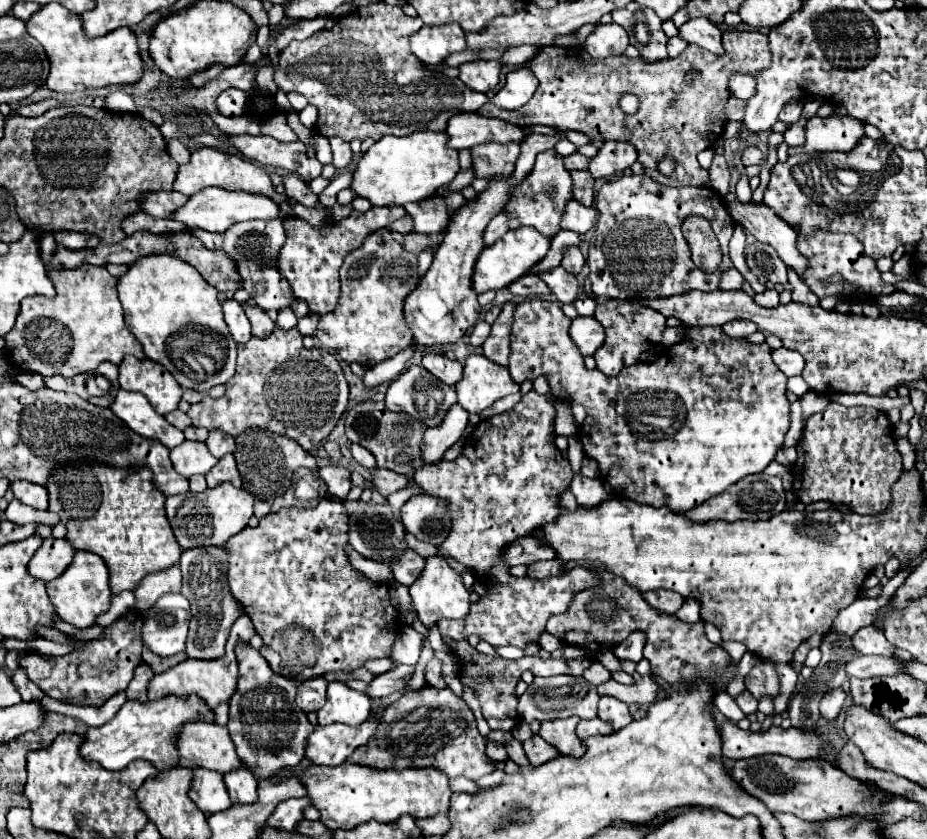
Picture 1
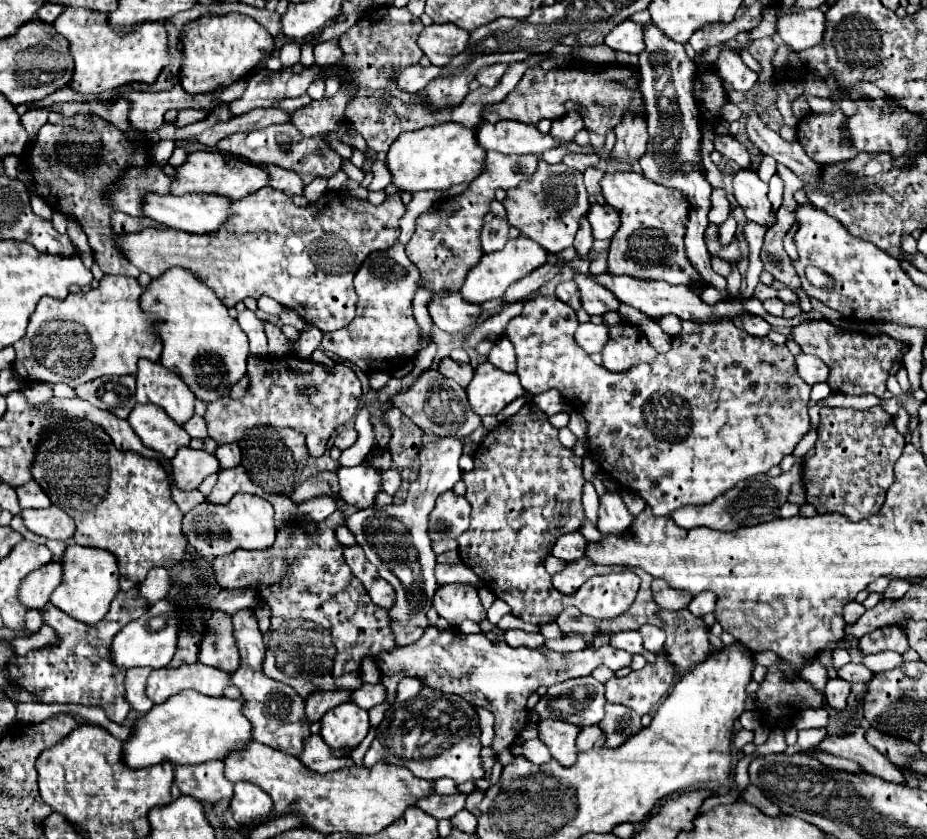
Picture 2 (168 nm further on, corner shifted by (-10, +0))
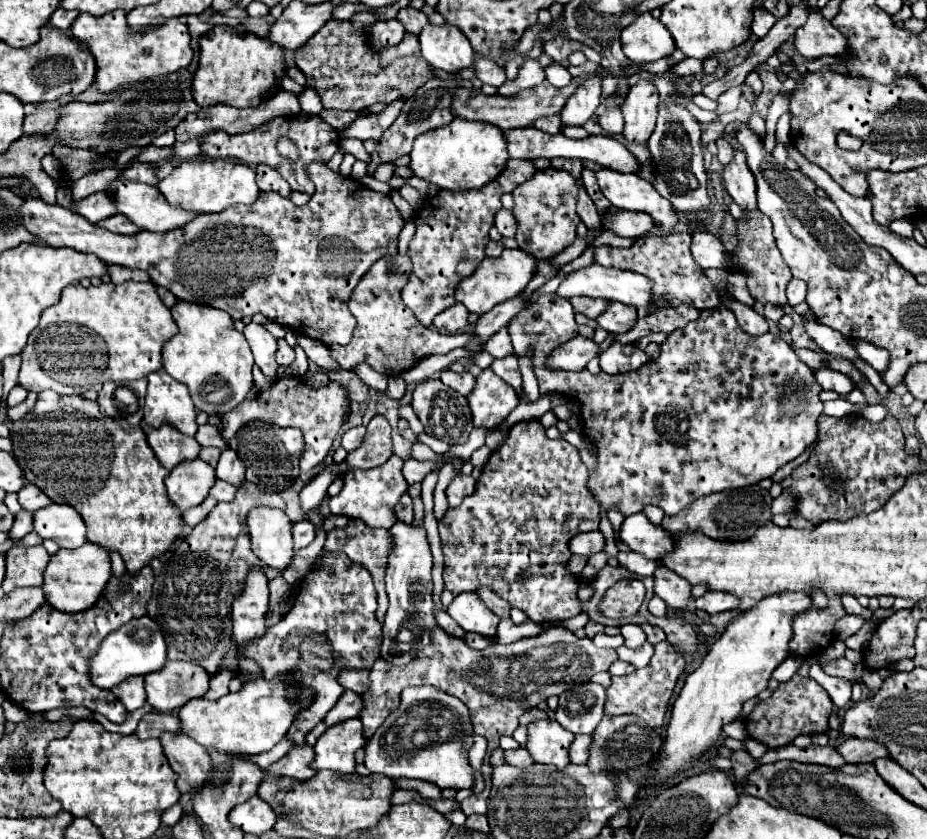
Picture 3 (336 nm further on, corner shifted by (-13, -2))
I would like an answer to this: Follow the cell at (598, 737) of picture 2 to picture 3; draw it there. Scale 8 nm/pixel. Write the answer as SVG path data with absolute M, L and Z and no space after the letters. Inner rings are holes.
M575 735L575 741L569 747L571 763L587 763L589 749L591 749L591 735Z

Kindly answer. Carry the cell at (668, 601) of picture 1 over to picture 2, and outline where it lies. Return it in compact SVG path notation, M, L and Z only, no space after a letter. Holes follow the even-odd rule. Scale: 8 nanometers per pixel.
M662 579L652 581L652 593L654 593L654 601L662 609L668 609L668 611L680 611L680 609L688 607L692 601L692 595L688 591L674 589L672 585L668 585Z

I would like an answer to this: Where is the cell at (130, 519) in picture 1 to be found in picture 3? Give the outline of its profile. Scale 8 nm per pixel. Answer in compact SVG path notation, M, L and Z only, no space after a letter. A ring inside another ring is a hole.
M41 391L33 411L27 413L21 421L13 423L13 449L15 449L15 455L17 455L17 463L25 471L29 483L33 483L39 489L43 489L45 495L53 503L65 503L65 505L75 507L79 511L79 515L83 517L85 525L87 525L87 541L91 541L95 545L101 545L101 547L105 547L109 551L117 551L123 557L125 567L127 567L129 573L139 573L141 567L147 567L151 563L151 559L161 557L171 547L171 543L177 541L177 537L183 531L183 523L181 523L183 519L181 519L179 511L175 511L175 507L171 507L171 499L167 499L167 493L165 493L165 483L163 481L169 475L169 471L153 455L153 449L149 447L143 429L141 427L131 427L123 417L105 417L105 415L101 415L99 405L95 401L85 401L79 395L67 397L67 395L57 395L55 391Z

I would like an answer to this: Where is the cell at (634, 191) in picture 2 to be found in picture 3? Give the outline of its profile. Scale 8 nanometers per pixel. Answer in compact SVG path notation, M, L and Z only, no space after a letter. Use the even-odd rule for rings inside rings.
M603 167L597 171L597 183L611 205L651 215L655 227L663 229L665 233L671 233L679 223L671 201L661 197L655 187L639 175L627 175Z

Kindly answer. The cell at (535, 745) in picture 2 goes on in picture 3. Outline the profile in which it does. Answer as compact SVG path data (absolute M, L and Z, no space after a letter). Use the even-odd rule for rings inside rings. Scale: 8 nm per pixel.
M519 747L519 749L513 749L513 751L505 751L505 761L507 761L509 765L521 767L521 769L535 763L535 761L531 759L531 753L529 753L525 747Z

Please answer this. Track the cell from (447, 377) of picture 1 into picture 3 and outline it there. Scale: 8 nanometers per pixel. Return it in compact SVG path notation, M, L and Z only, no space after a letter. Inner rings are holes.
M445 369L441 371L441 381L449 387L453 387L455 391L459 391L461 395L469 395L475 387L475 377L469 373L469 371L463 371L463 373L455 373L451 369Z

